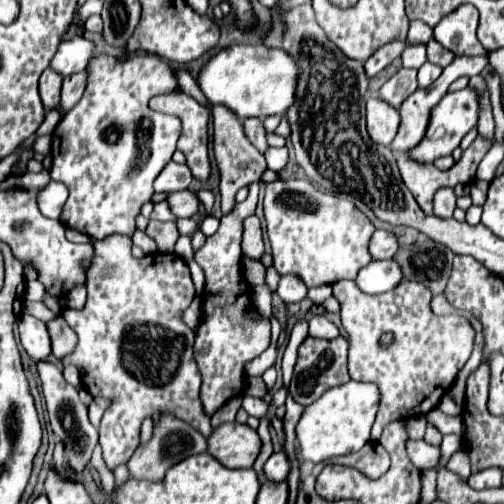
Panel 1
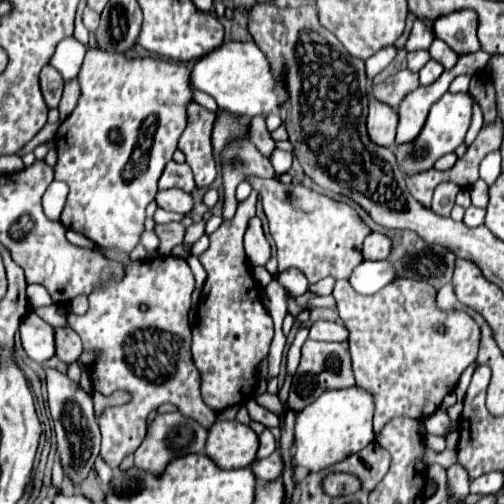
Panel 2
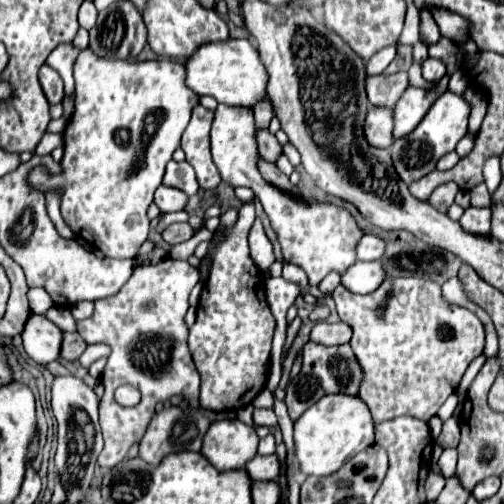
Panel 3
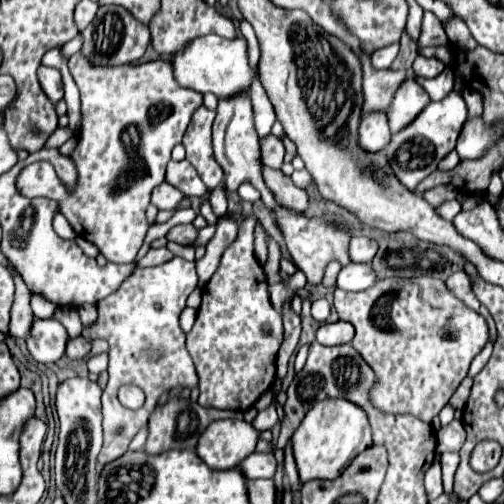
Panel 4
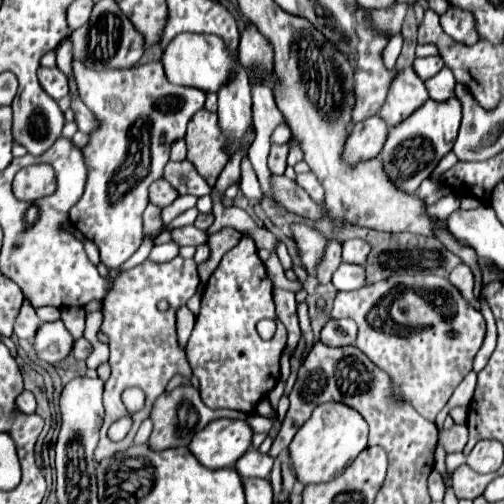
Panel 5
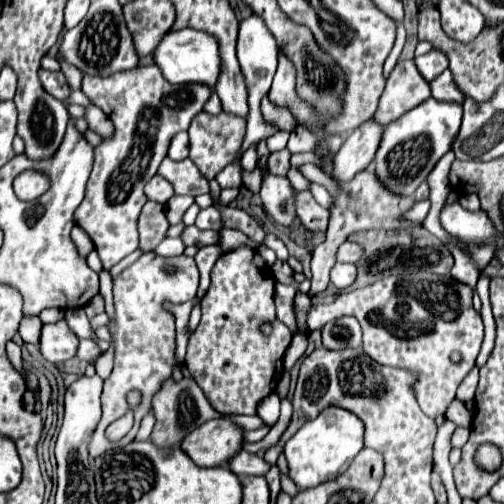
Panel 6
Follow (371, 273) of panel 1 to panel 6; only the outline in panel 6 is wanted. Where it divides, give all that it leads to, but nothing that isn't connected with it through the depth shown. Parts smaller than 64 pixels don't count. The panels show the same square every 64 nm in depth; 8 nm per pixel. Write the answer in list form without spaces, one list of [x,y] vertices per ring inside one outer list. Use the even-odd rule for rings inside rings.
[[[336,264],[330,272],[330,280],[338,290],[346,290],[356,282],[358,268],[354,264]]]

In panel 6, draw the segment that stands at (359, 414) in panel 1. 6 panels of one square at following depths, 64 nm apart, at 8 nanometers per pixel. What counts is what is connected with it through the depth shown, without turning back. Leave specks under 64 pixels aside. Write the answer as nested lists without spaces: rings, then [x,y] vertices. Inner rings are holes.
[[[328,406],[314,420],[306,422],[284,446],[284,454],[290,466],[292,482],[306,490],[322,484],[324,480],[336,478],[348,468],[354,456],[364,448],[364,424],[350,410]]]

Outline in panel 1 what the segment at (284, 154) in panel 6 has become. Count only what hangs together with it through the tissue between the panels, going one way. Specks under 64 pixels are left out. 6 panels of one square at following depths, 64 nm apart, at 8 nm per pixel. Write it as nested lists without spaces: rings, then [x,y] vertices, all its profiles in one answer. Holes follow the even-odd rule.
[[[256,118],[244,120],[244,134],[252,142],[252,146],[258,148],[258,152],[264,152],[268,148],[266,136],[264,136],[264,126],[260,120],[256,120]]]

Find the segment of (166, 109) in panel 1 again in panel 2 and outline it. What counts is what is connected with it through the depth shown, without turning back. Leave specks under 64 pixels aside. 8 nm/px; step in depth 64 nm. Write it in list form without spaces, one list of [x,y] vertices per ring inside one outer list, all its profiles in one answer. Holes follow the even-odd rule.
[[[190,102],[186,106],[188,114],[188,126],[180,136],[178,148],[186,154],[186,164],[192,168],[196,184],[200,188],[206,188],[216,178],[216,164],[212,158],[212,144],[210,144],[210,132],[214,126],[214,112],[202,108],[196,102]]]

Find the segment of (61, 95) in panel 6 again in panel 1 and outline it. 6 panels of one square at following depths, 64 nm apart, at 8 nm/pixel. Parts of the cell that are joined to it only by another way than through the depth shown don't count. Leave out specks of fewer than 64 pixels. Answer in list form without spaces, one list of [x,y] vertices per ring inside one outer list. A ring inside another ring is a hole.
[[[46,68],[40,76],[40,98],[46,110],[50,110],[60,102],[60,86],[62,86],[62,76],[52,72],[52,68]]]

